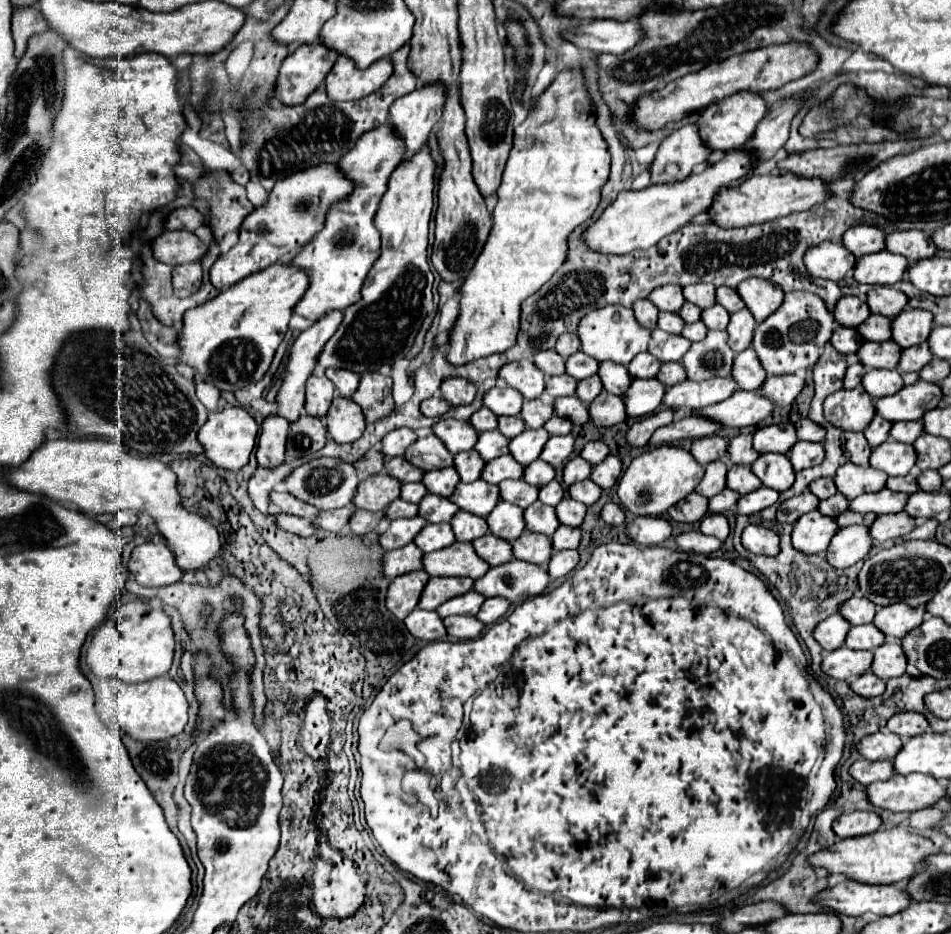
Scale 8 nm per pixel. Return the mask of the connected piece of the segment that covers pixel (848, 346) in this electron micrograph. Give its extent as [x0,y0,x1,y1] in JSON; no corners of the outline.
[830,327,860,355]

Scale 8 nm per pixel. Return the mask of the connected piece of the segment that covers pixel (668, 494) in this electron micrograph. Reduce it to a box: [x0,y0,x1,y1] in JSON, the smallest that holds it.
[618,445,704,517]

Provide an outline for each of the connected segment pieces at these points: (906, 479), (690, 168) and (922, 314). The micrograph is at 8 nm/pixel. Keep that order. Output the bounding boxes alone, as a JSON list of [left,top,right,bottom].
[[888,473,920,495],[652,123,712,183],[892,307,934,349]]

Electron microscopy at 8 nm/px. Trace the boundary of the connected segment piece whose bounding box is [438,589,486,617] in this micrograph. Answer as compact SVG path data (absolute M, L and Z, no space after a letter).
M472 589L472 591L468 591L468 595L460 595L456 599L450 599L448 603L444 603L444 607L440 607L438 615L440 617L448 617L448 615L476 615L484 601L486 601L486 597Z

